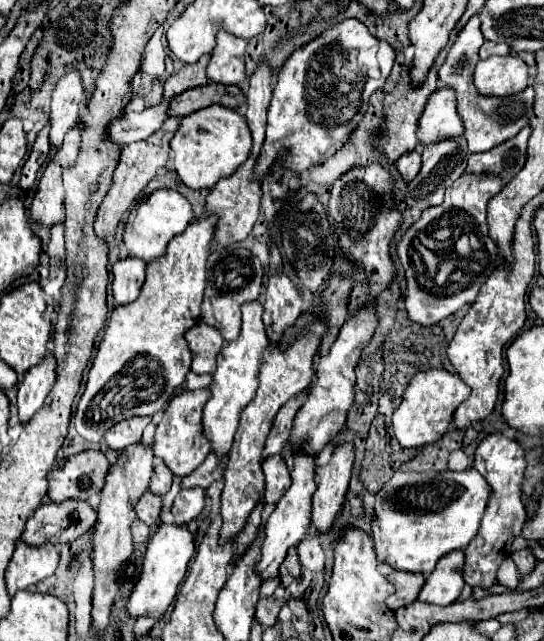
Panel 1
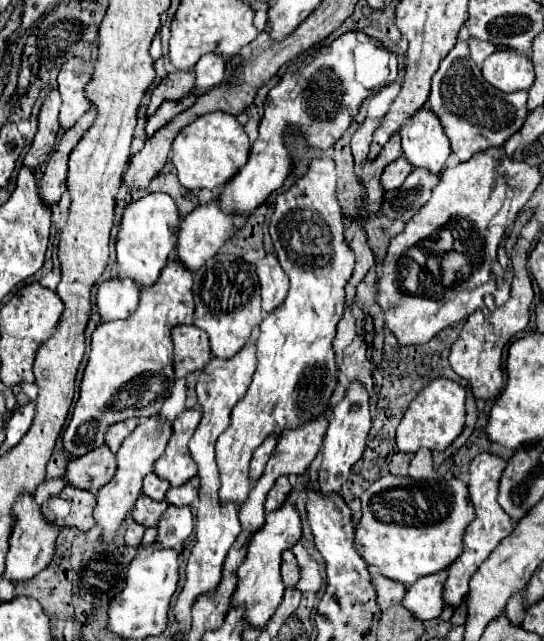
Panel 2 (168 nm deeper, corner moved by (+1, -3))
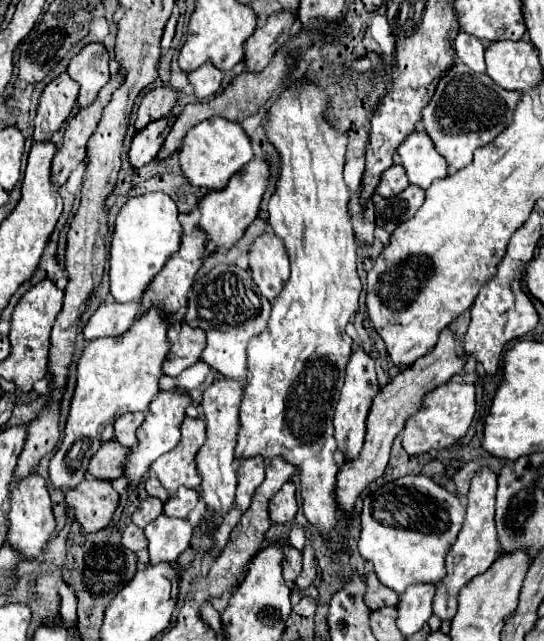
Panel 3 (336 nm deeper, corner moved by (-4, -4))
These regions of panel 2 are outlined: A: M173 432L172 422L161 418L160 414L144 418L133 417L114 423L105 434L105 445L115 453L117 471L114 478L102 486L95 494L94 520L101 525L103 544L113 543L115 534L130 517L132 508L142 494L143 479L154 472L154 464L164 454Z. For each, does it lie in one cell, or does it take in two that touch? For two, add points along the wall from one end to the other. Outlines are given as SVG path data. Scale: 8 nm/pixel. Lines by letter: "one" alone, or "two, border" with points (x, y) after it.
A: two, border (141, 420), (121, 441), (115, 454)

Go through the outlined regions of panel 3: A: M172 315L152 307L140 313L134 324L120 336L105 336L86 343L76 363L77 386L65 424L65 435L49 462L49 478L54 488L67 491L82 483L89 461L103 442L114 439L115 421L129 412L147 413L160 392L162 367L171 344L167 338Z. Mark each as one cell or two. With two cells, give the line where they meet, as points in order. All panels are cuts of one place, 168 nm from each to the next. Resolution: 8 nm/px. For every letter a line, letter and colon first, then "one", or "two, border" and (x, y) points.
A: one

